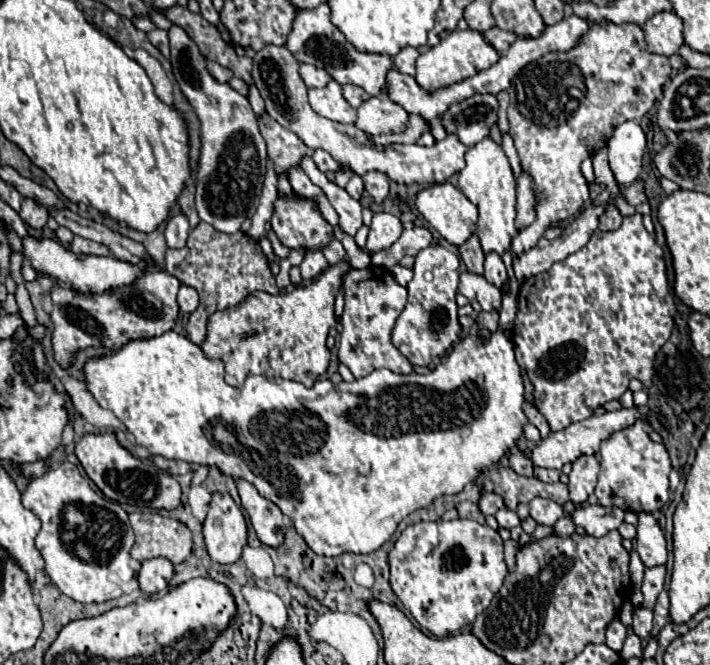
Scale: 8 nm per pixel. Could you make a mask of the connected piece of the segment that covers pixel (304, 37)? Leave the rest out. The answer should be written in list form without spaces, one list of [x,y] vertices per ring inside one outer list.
[[[321,3],[315,9],[305,9],[303,13],[297,13],[297,17],[293,19],[293,29],[287,35],[285,47],[291,51],[291,55],[299,63],[313,63],[315,67],[327,69],[327,73],[331,73],[331,77],[339,85],[351,83],[351,85],[363,87],[369,95],[381,95],[387,69],[393,67],[391,59],[383,55],[375,55],[375,53],[357,51],[351,43],[347,43],[343,33],[335,29],[335,25],[329,21],[329,15],[331,11],[327,9],[327,3]]]

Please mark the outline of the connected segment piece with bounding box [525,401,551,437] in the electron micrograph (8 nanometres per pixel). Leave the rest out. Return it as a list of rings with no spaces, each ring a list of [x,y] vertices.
[[[529,401],[525,403],[525,415],[527,415],[527,419],[541,431],[541,437],[547,437],[547,435],[549,435],[549,431],[551,431],[551,429],[549,429],[549,423],[545,421],[545,417],[543,417]]]

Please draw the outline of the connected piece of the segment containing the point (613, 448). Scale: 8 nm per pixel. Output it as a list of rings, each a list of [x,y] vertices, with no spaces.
[[[637,419],[633,425],[609,435],[599,449],[599,483],[595,493],[581,503],[581,507],[601,505],[601,507],[619,507],[633,513],[653,513],[669,501],[669,471],[671,461],[665,445],[651,441],[645,431],[645,421]]]

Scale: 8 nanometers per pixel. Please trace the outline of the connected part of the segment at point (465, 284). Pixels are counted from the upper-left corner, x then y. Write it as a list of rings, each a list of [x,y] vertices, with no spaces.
[[[461,271],[461,281],[459,281],[459,293],[469,299],[473,309],[479,311],[491,311],[491,309],[501,309],[501,289],[491,285],[483,275],[471,273],[471,271]]]

